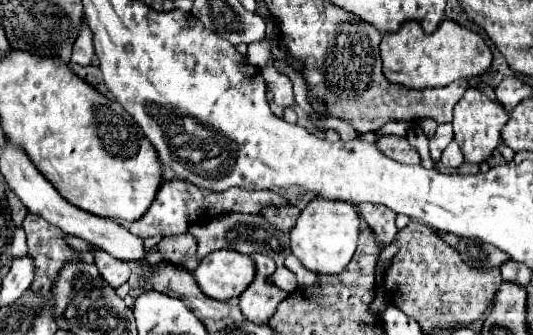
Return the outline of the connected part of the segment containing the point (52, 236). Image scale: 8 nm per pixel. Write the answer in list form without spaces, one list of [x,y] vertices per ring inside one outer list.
[[[27,214],[23,222],[29,254],[35,260],[35,280],[31,284],[33,290],[41,290],[49,298],[49,288],[61,270],[65,260],[79,260],[71,254],[71,248],[67,246],[63,232],[43,220],[41,216]]]

